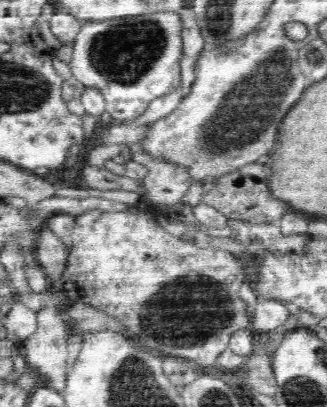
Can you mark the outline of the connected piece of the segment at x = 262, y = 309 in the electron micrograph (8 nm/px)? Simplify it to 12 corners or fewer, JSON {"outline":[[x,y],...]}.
{"outline":[[258,296],[249,330],[268,331],[290,316],[286,304]]}

